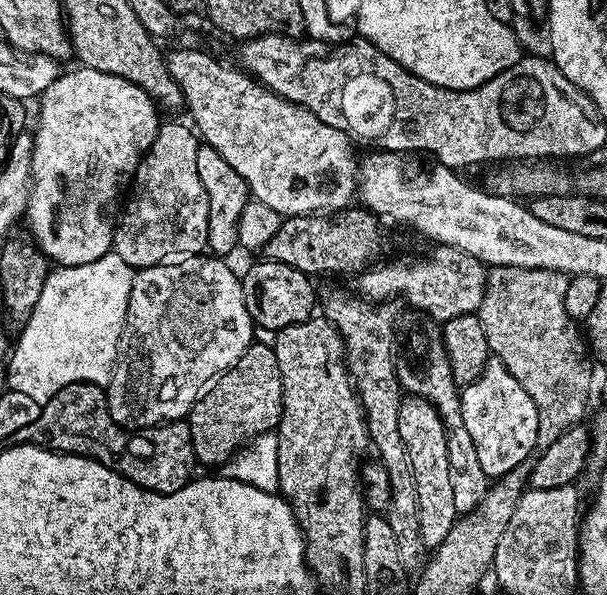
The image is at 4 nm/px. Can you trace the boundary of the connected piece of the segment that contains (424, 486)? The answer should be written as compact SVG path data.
M405 395L398 410L398 434L406 446L414 486L418 494L418 526L425 546L441 544L457 522L454 493L450 487L450 466L446 458L446 430L438 410L417 396Z

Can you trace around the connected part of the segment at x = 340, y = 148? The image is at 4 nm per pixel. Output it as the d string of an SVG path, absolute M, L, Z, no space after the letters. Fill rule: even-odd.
M177 46L172 53L167 53L168 73L172 75L176 85L184 91L186 108L187 111L192 111L193 121L191 120L191 123L194 125L199 139L203 143L209 144L214 150L218 150L218 154L222 154L222 158L226 158L226 162L230 162L230 166L234 166L234 170L238 170L238 174L242 174L242 178L248 184L251 199L258 202L266 202L266 206L270 206L270 210L277 212L281 218L310 215L312 213L333 214L339 212L340 209L349 207L357 199L358 155L356 156L355 150L352 149L352 144L354 145L353 137L342 130L334 130L334 126L326 126L326 122L319 120L310 110L300 107L298 104L291 104L288 100L281 98L276 92L271 92L269 88L265 88L263 84L250 76L248 72L241 70L239 67L236 67L237 69L231 68L230 65L223 64L220 60L215 60L210 53L200 51L199 47L186 48Z

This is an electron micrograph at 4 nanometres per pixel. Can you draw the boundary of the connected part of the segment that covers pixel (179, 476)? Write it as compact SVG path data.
M67 384L43 404L34 423L10 434L7 443L38 444L53 452L85 456L152 492L177 492L193 479L192 467L198 464L187 423L169 422L139 430L118 426L110 418L108 397L99 384Z

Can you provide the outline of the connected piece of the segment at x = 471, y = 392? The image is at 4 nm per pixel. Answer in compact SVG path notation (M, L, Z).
M499 362L489 363L474 383L463 385L460 405L462 422L466 422L466 431L474 441L478 462L489 478L505 476L537 451L538 410L534 406L534 398L522 390L518 378L514 378L506 366Z

